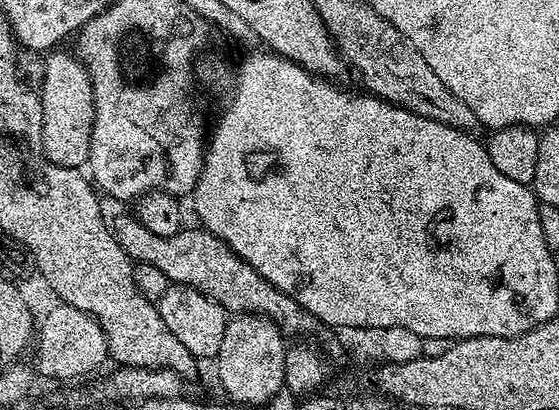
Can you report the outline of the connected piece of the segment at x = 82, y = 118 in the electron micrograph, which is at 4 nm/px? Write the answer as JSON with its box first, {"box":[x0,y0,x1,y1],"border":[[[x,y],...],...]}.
{"box":[42,53,95,168],"border":[[[48,53],[47,63],[43,66],[42,153],[46,161],[53,164],[79,168],[86,163],[87,153],[91,151],[91,125],[95,119],[95,102],[91,98],[91,81],[83,63],[74,53],[59,53]]]}

